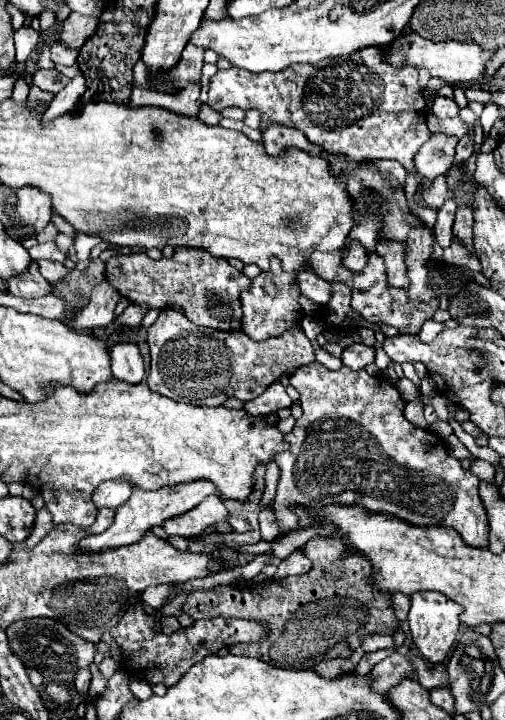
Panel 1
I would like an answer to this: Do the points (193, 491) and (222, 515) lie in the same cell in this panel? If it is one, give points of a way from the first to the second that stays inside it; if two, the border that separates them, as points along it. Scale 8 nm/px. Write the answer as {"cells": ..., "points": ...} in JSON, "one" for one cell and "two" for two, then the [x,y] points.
{"cells":"two","points":[[163,527],[166,520],[189,512],[208,496],[219,495]]}

